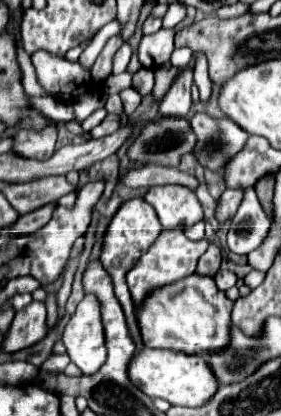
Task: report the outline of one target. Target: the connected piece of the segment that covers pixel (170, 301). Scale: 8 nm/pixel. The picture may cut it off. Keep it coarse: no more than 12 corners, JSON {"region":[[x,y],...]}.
{"region":[[190,275],[138,309],[144,345],[186,355],[232,341],[234,301]]}

